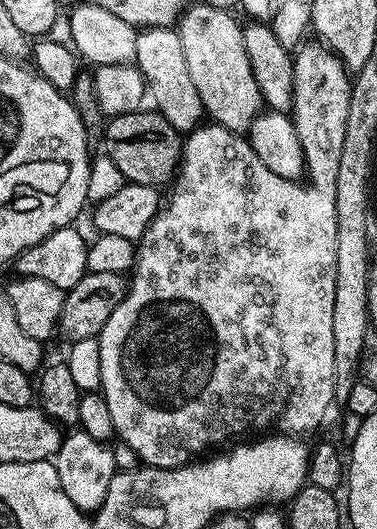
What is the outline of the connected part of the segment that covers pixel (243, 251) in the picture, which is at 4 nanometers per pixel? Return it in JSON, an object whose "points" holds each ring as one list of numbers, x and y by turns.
{"points":[[322,43,300,44,291,66,291,111,290,118,300,147,303,148,308,185,302,180,287,181,281,175,273,175,253,151,246,136,230,133,225,127,214,123,203,123,190,130,182,138,179,166,170,182,171,201,164,200,155,218,137,242,135,264,129,277,127,294,117,303,113,315,98,335,101,351,101,383,99,389,105,403,109,403,109,415,113,419,115,437,133,447,144,466,152,469,176,469,190,465,200,456,199,449,219,445,222,441,239,439,242,433,263,435,274,431,279,435,307,435,310,429,323,425,325,407,334,402,334,347,333,347,333,299,334,280,337,276,338,223,335,196,337,195,337,167,341,158,341,147,345,142,346,116,352,78,342,61]]}

